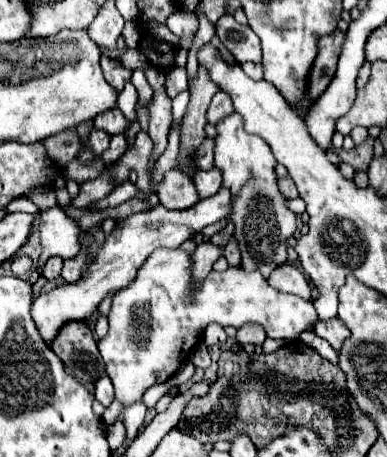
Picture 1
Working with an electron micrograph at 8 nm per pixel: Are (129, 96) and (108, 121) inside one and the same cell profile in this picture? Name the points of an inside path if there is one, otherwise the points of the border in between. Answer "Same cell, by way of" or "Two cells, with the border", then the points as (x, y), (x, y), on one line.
Two cells, with the border (117, 107), (120, 108), (125, 118), (129, 120), (130, 124)

